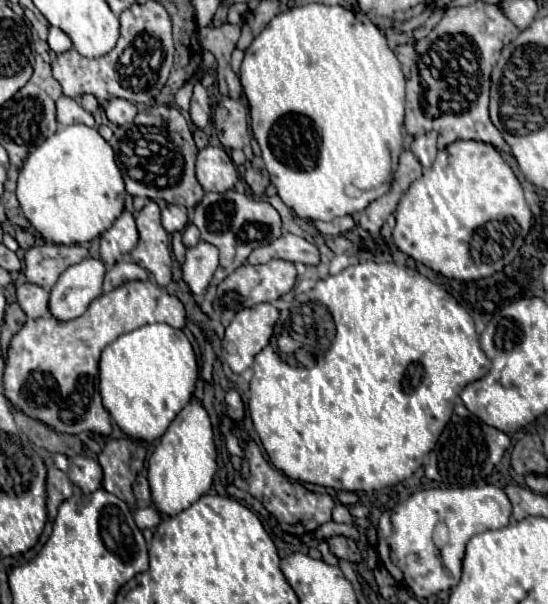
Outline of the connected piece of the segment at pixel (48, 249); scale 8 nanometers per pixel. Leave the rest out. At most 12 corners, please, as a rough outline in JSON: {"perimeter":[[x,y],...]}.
{"perimeter":[[52,242],[26,252],[26,278],[50,290],[72,264],[88,258],[80,244]]}

